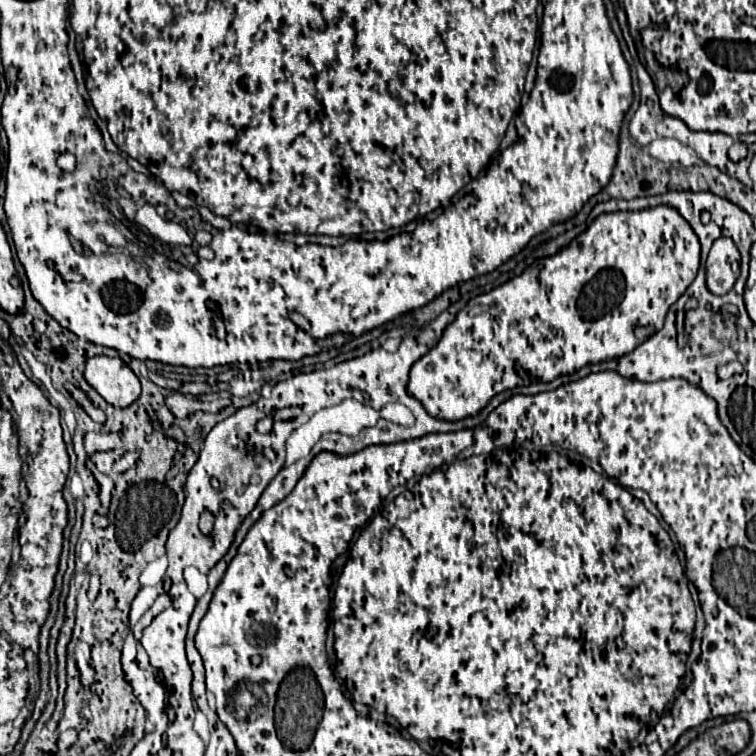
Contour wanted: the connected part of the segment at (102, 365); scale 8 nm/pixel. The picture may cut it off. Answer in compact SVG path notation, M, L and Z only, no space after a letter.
M90 358L84 368L84 378L108 404L116 408L126 408L140 396L140 380L122 358Z

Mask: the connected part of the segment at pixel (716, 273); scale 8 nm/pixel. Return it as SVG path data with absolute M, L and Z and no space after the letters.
M718 238L706 260L706 286L712 294L726 294L732 290L738 274L732 270L732 262L740 260L740 252L730 238Z

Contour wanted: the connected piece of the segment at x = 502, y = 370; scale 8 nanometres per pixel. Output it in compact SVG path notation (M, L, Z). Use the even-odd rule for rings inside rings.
M654 206L654 208L646 208L646 210L636 210L636 212L606 212L606 214L600 214L566 248L558 250L554 256L546 256L542 270L530 266L520 276L504 282L502 286L498 286L498 288L494 288L494 290L490 290L486 294L480 294L480 296L472 298L456 314L454 322L446 326L446 330L444 330L442 338L438 340L438 344L412 366L412 370L410 370L410 382L408 382L408 392L422 402L422 406L426 408L426 412L430 416L440 418L440 420L460 420L460 418L466 418L466 416L474 416L478 410L482 410L488 404L488 400L494 394L498 394L502 390L524 386L528 380L530 382L532 380L550 382L556 376L560 376L560 374L572 374L574 370L578 370L578 368L582 368L586 364L596 364L596 362L604 362L604 360L610 360L610 358L624 356L624 354L632 352L640 344L640 340L634 334L636 326L652 326L654 330L662 328L668 308L684 294L684 290L696 278L698 262L700 262L700 242L698 242L698 236L694 234L694 230L690 230L690 224L678 214L678 210L674 210L670 206ZM610 270L620 270L622 274L618 274L614 278L614 276L610 276Z

